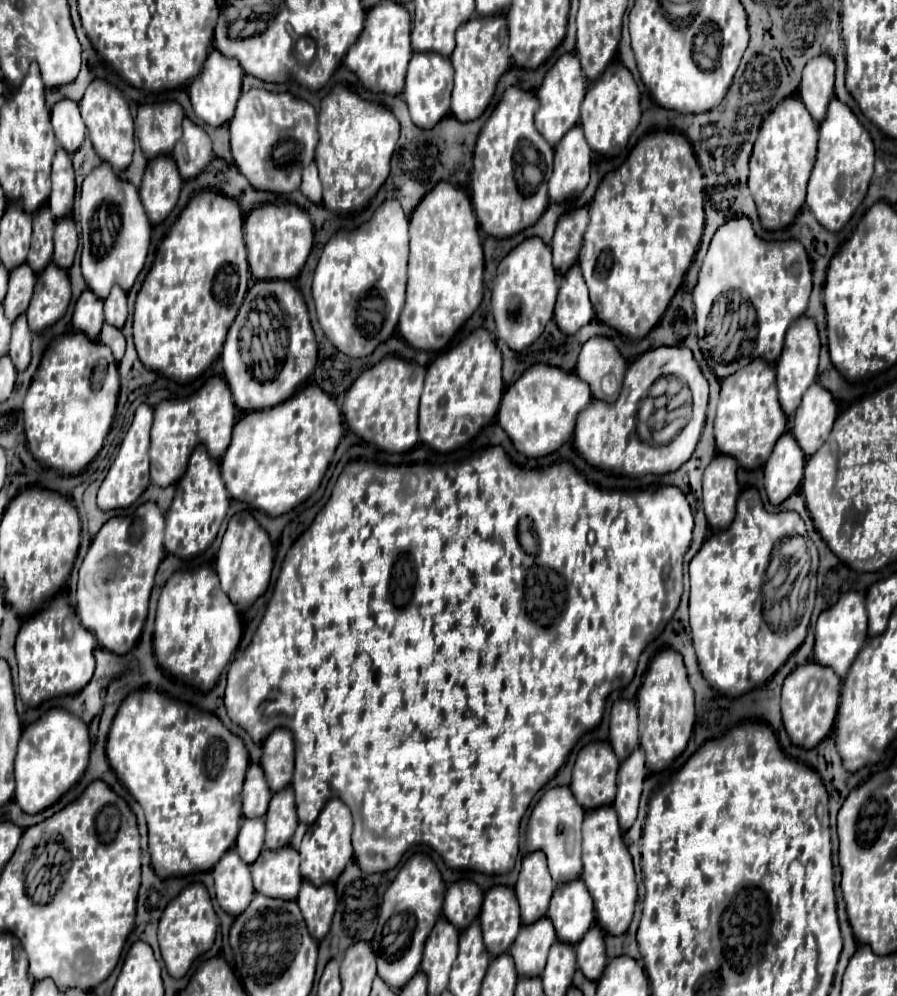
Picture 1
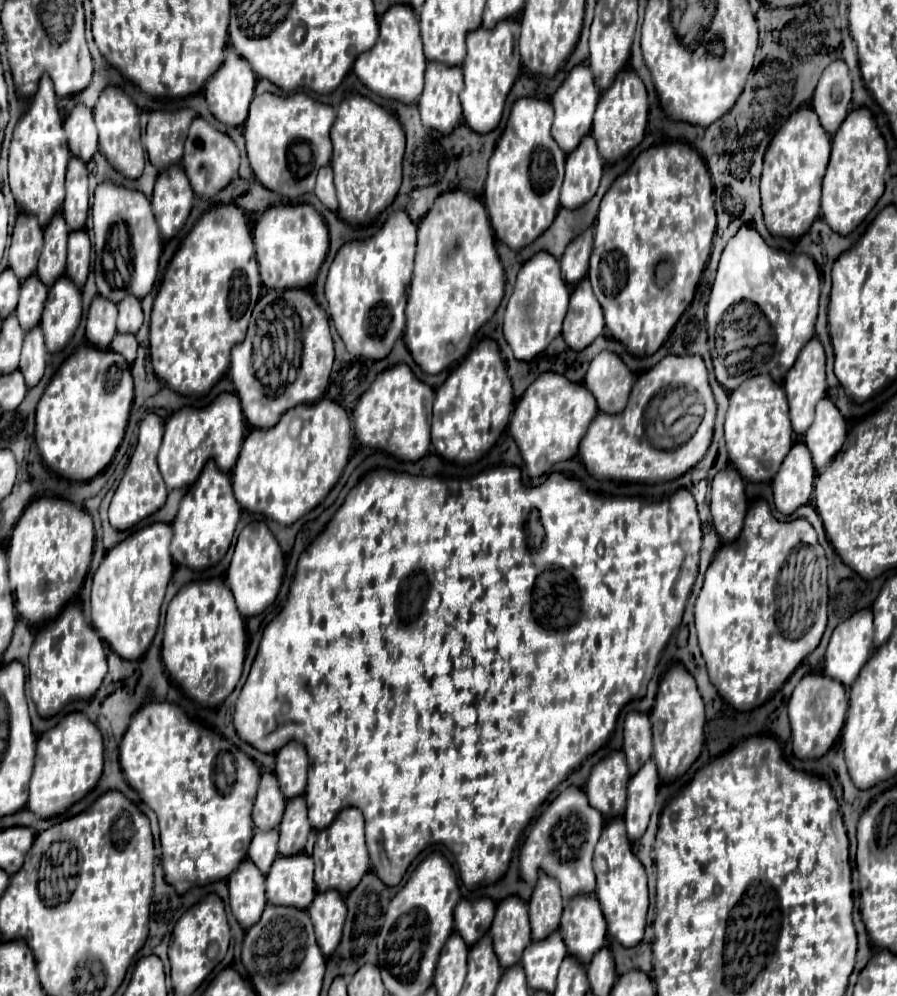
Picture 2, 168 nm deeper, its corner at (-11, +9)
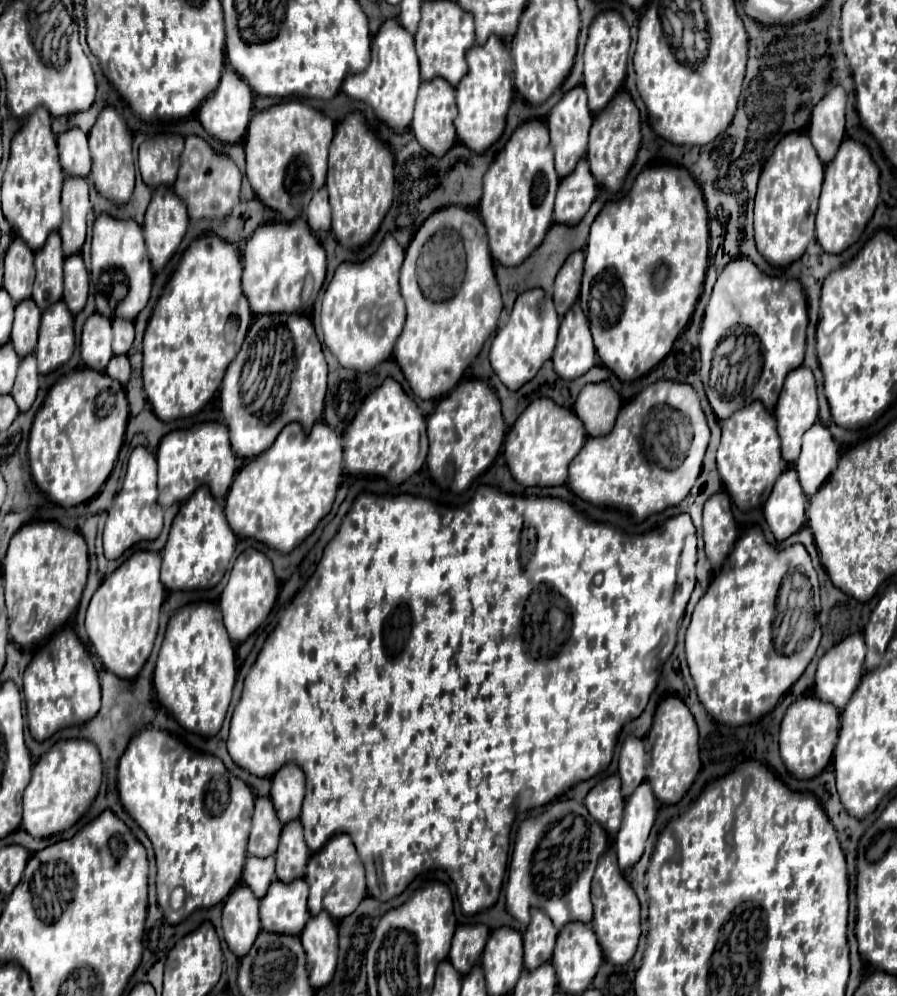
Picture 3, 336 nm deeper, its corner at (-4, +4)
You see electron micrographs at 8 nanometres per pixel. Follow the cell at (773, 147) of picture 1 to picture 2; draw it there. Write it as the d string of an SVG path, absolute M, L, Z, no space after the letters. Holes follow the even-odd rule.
M809 106L791 112L787 122L779 128L779 134L771 140L763 160L761 202L765 224L771 234L785 238L803 236L819 216L821 180L829 164L829 150L831 138L823 126L819 126L819 116Z

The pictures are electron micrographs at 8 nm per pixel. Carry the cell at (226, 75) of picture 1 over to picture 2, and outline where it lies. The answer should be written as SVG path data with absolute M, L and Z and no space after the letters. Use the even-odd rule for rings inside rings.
M227 46L223 66L219 66L219 70L207 80L207 86L203 92L213 116L227 126L241 126L247 118L249 102L253 100L253 94L255 94L255 82L257 82L257 76L251 70L249 62L245 58L239 58L239 54L231 46Z

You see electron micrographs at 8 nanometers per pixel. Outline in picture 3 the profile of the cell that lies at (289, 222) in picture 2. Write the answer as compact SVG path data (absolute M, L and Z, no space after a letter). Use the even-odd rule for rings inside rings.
M296 219L290 223L266 223L258 227L244 245L242 265L244 265L242 289L254 315L270 315L272 311L308 313L326 277L326 253L318 243L318 239L310 233L308 223L304 219Z

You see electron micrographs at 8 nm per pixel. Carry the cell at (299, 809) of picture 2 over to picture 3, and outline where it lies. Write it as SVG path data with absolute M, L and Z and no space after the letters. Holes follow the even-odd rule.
M290 821L280 835L280 845L276 851L276 877L282 883L292 883L304 877L306 863L310 859L310 849L302 835L302 823Z

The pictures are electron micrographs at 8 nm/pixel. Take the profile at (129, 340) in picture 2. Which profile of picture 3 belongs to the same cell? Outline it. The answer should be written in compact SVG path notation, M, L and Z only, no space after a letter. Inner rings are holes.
M126 355L112 357L108 367L106 367L106 375L110 375L116 381L120 381L122 385L126 385L128 379L130 379L130 361L128 361L128 357Z

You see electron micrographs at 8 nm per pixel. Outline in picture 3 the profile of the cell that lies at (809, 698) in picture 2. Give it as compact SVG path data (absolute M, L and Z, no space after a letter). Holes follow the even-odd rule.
M800 697L794 701L780 725L780 755L790 775L796 779L814 779L818 777L830 763L832 751L838 739L840 729L840 713L832 703L824 703L816 697Z

